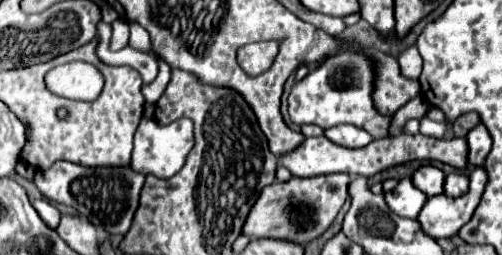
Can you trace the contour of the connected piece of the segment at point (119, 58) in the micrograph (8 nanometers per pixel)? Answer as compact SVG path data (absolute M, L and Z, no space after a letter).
M101 21L97 25L97 47L95 47L95 53L97 53L99 61L103 61L105 65L113 65L113 67L127 65L127 67L139 71L143 83L151 83L157 77L157 61L155 61L153 55L135 51L133 47L125 47L121 51L111 51L109 45L105 43L105 35L101 37Z

